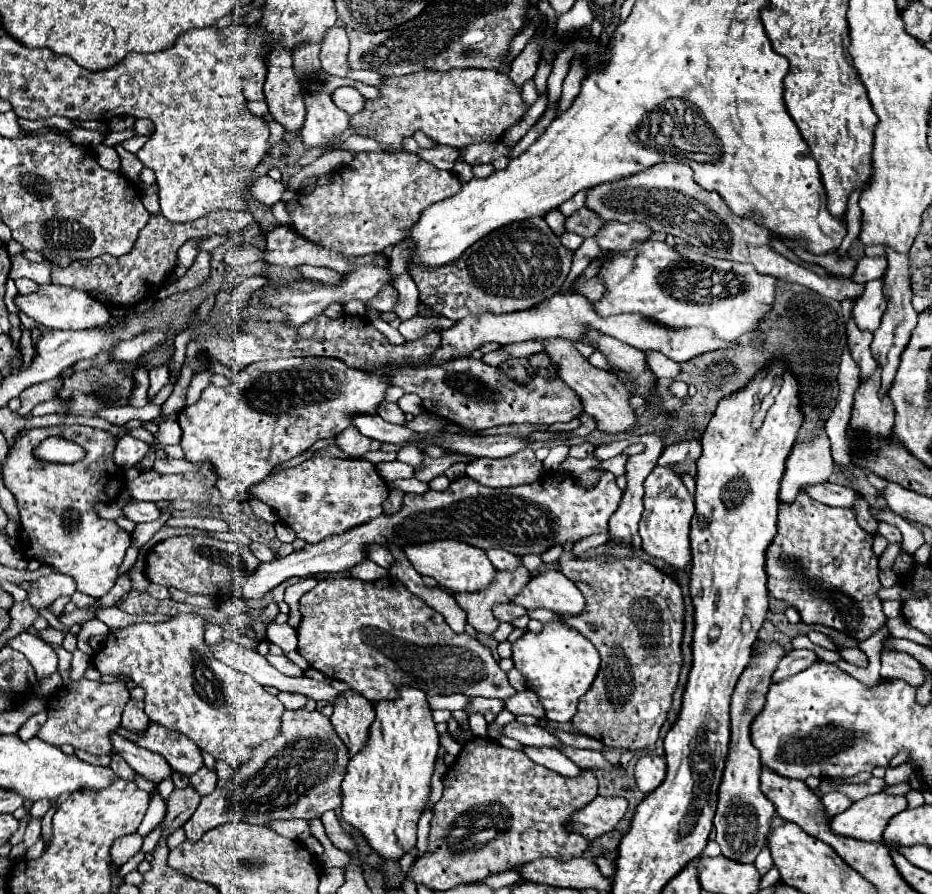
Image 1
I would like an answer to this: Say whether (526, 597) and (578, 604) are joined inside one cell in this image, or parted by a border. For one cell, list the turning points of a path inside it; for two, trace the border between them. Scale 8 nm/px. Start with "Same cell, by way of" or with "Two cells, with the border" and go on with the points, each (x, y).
Same cell, by way of (553, 596)

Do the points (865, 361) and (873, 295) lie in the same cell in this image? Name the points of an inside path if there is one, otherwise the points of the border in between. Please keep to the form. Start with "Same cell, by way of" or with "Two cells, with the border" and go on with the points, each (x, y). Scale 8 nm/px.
Two cells, with the border (853, 317), (854, 321), (856, 322), (856, 325), (859, 326), (860, 329), (873, 332)

